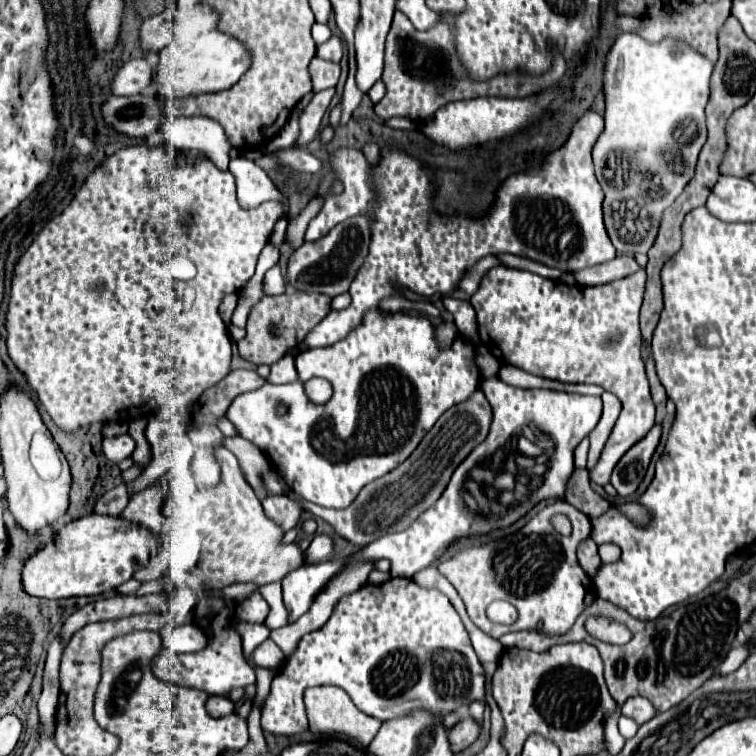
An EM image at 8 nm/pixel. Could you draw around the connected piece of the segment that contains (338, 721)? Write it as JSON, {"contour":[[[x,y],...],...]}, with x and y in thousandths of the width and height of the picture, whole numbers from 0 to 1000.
{"contour":[[[444,907],[410,909],[403,913],[403,939],[409,950],[409,963],[414,968],[427,968],[427,971],[454,971],[459,974],[467,984],[485,989],[496,971],[504,963],[504,952],[496,952],[485,944],[480,944],[459,921],[452,910]]]}

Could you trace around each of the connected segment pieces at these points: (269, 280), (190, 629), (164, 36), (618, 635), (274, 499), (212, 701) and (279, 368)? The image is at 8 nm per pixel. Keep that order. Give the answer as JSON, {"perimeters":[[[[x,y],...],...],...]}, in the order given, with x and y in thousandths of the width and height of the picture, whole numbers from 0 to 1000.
{"perimeters":[[[[364,349],[358,357],[351,362],[351,389],[374,389],[377,386],[377,370],[372,352]]],[[[221,828],[216,836],[216,854],[231,865],[263,862],[274,854],[274,841],[261,828]]],[[[208,19],[189,29],[187,34],[187,61],[194,66],[213,66],[229,53],[229,24],[224,19]]],[[[784,825],[779,839],[784,839],[787,844],[792,844],[798,849],[808,849],[808,852],[827,852],[835,844],[835,836],[827,828],[819,828],[819,825],[800,825],[800,828]]],[[[351,656],[345,664],[348,664],[348,672],[353,677],[356,685],[364,685],[364,690],[374,698],[374,701],[385,701],[388,696],[393,696],[398,690],[398,683],[401,683],[401,672],[398,672],[398,661],[388,661],[382,656]]],[[[279,921],[274,929],[274,942],[282,950],[298,950],[300,944],[311,942],[311,929],[306,929],[303,923],[290,923],[290,921]]],[[[374,471],[369,479],[358,484],[356,505],[358,508],[380,508],[380,505],[393,505],[393,489],[388,484],[388,471]]]]}

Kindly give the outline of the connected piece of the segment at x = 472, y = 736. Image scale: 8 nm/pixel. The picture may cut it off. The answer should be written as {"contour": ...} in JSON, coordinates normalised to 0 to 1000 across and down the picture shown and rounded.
{"contour":[[[623,947],[612,950],[610,955],[604,955],[597,963],[597,987],[599,987],[599,995],[610,995],[618,987],[623,987],[634,976],[634,971],[636,971],[636,958],[628,955]]]}

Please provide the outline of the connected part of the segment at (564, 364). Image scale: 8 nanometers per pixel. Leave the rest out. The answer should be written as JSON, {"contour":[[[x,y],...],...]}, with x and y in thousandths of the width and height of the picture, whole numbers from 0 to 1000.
{"contour":[[[657,352],[642,362],[634,384],[623,392],[623,405],[631,413],[634,444],[639,455],[663,481],[679,481],[700,495],[739,505],[779,505],[792,508],[803,519],[811,519],[821,534],[821,550],[795,598],[790,614],[779,622],[782,638],[798,643],[806,638],[808,622],[821,603],[845,585],[866,561],[866,534],[858,521],[858,505],[853,497],[853,481],[848,476],[848,439],[845,439],[845,407],[851,402],[856,362],[845,357],[824,370],[800,378],[750,378],[739,370],[724,370],[697,357]]]}

